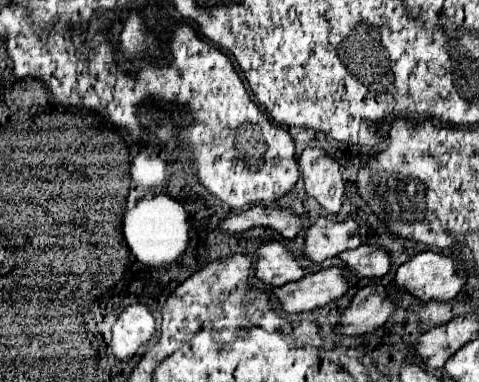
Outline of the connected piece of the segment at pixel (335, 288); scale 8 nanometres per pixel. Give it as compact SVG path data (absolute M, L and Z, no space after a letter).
M332 266L328 270L308 274L298 282L280 286L274 292L286 312L306 312L342 298L348 290L350 282L342 268Z

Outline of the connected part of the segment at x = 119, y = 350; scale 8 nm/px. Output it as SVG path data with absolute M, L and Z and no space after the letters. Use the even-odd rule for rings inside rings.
M130 304L118 314L112 326L112 352L116 358L128 358L154 336L154 316L144 304Z

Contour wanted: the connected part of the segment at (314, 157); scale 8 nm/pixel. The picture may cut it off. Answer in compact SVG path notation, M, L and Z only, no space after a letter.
M306 148L298 160L308 196L316 198L320 206L336 214L342 206L344 180L340 164L322 148Z

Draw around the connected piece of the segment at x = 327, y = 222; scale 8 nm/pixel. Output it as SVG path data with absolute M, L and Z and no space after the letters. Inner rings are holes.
M322 216L306 232L304 254L314 262L322 262L340 252L354 250L362 244L358 230L360 224L354 216L348 216L342 222L332 222L328 216Z

